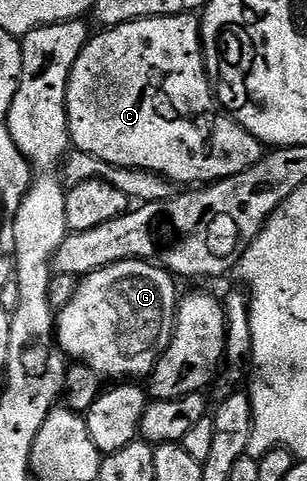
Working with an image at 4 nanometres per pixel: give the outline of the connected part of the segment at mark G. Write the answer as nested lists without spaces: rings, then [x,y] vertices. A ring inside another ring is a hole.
[[[128,258],[124,262],[115,262],[106,268],[96,270],[93,274],[83,275],[74,292],[74,300],[70,300],[70,304],[66,304],[66,308],[62,308],[56,316],[56,340],[60,343],[61,350],[73,363],[93,370],[96,377],[101,380],[107,380],[107,378],[116,378],[112,380],[140,380],[143,374],[144,377],[151,375],[153,368],[156,367],[156,362],[164,355],[166,348],[170,348],[172,337],[176,331],[176,308],[178,305],[176,285],[178,285],[177,279],[167,270],[163,270],[161,266],[150,262],[142,262],[139,258]]]

